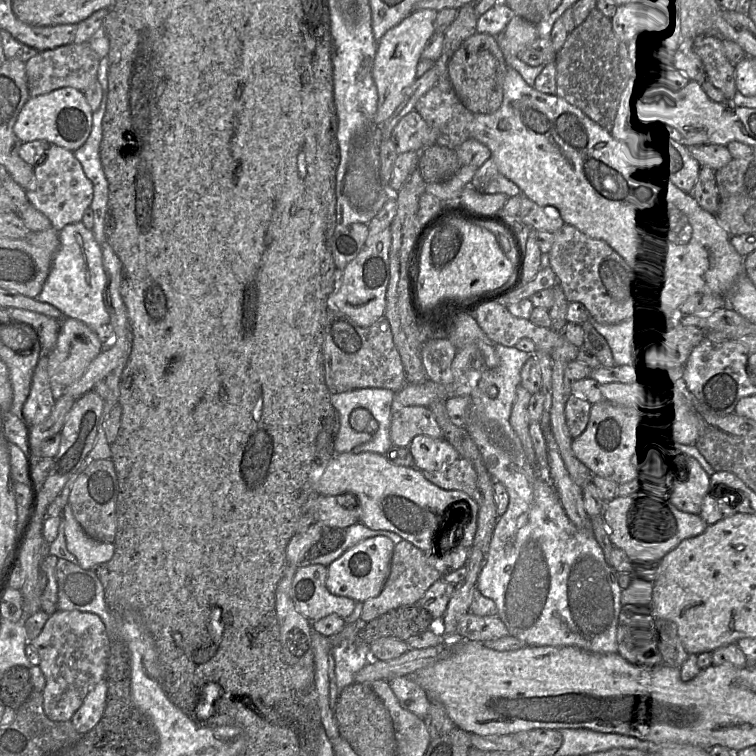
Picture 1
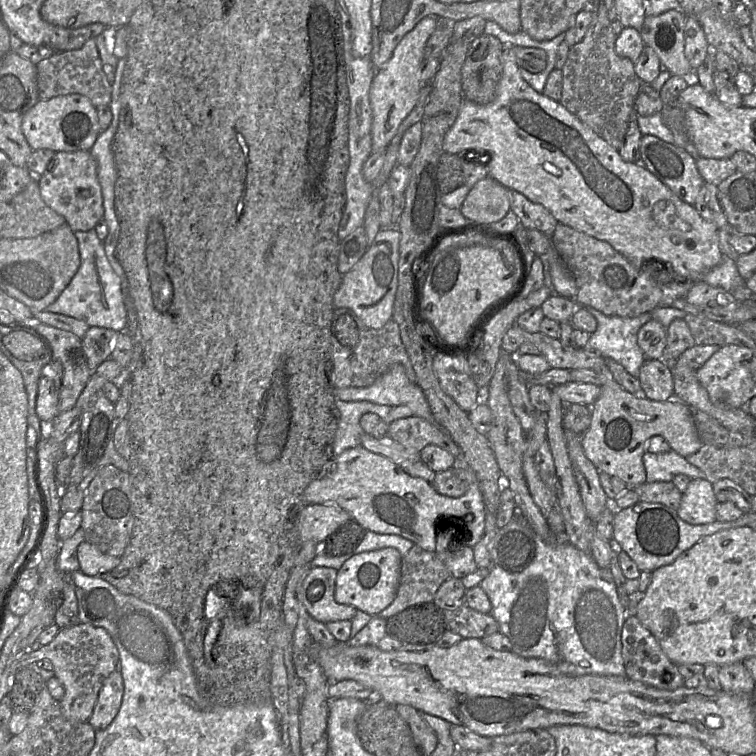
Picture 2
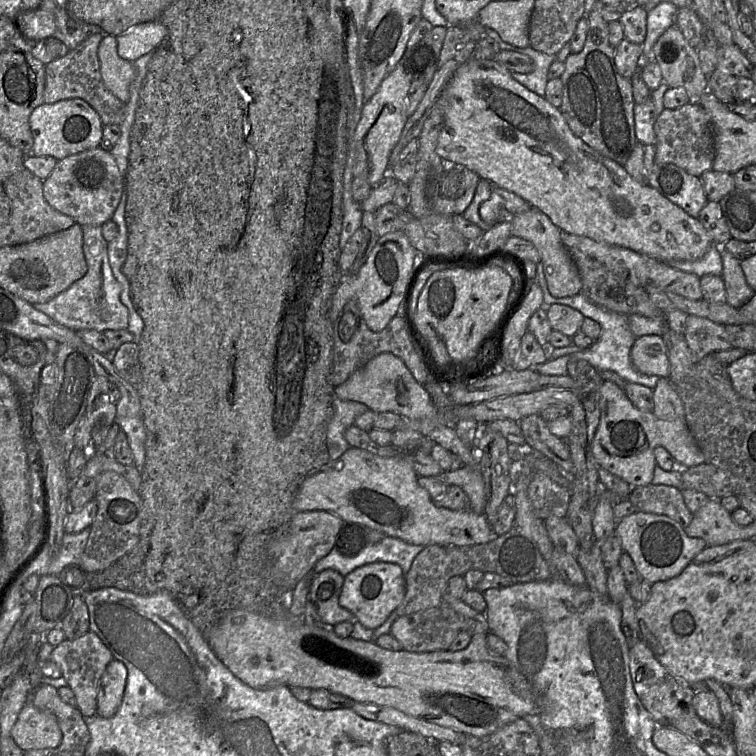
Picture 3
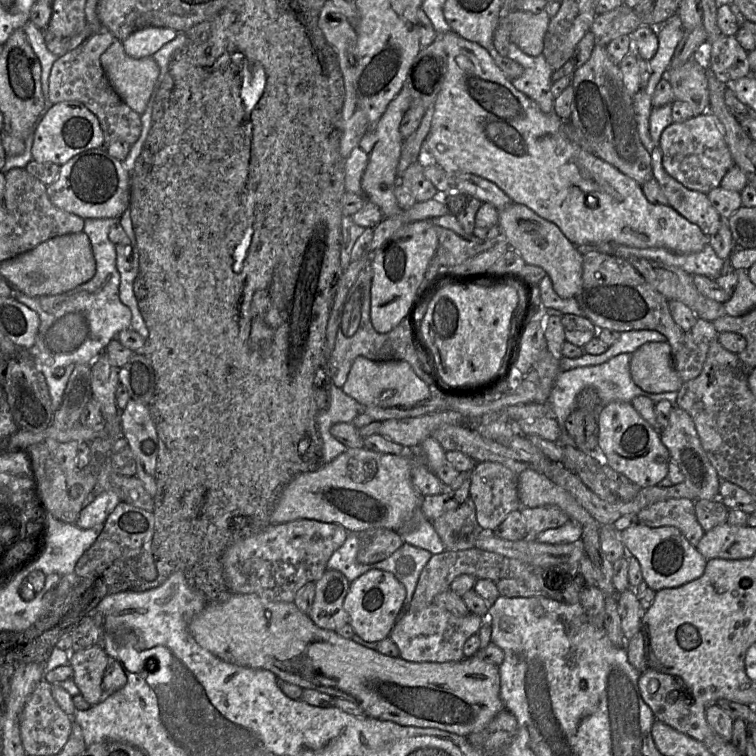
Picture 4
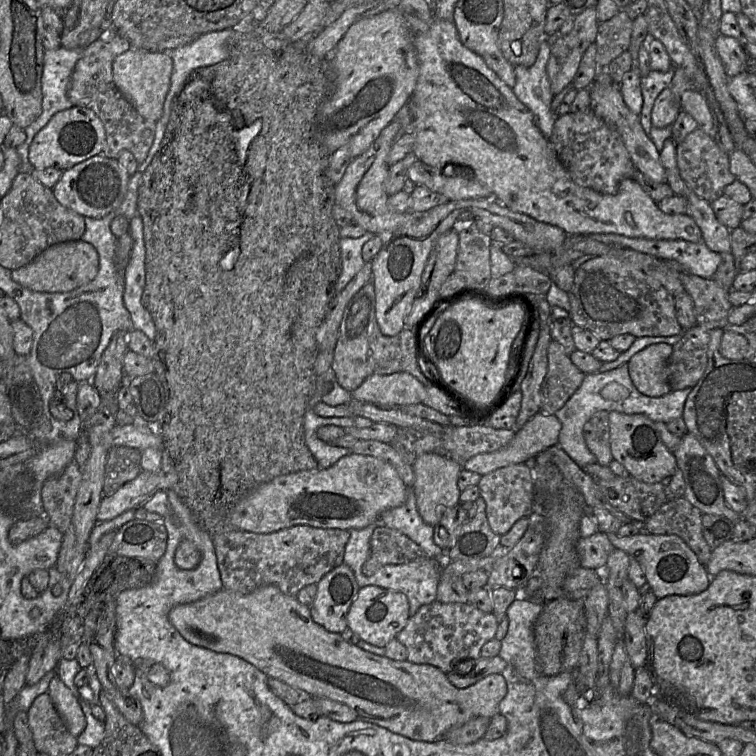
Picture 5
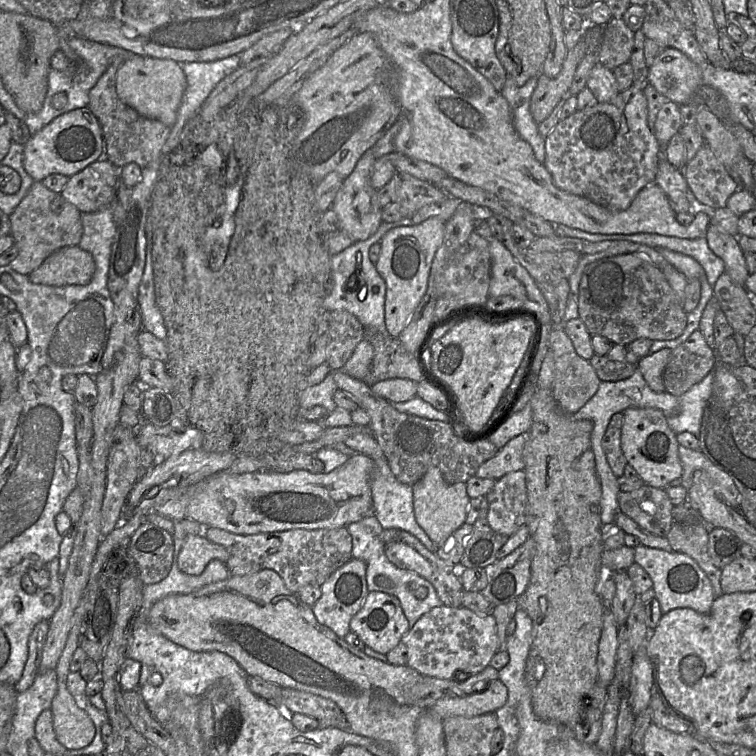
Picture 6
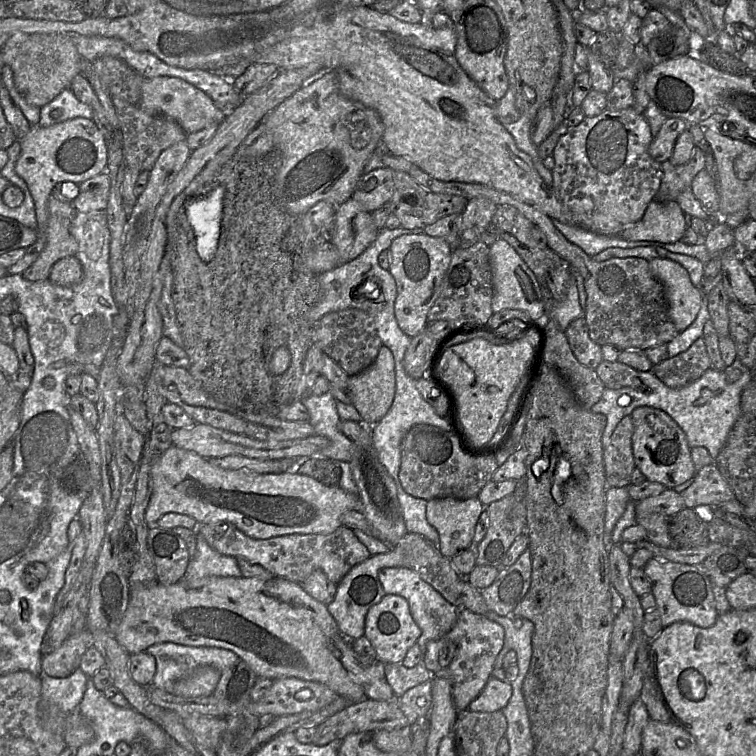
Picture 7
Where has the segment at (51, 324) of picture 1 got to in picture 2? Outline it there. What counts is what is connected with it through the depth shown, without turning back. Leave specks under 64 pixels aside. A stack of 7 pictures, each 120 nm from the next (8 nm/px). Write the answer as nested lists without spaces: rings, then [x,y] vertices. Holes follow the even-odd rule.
[[[36,319],[28,320],[29,322],[19,323],[35,329],[46,341],[51,350],[51,365],[53,373],[58,381],[58,411],[65,412],[72,409],[83,389],[85,388],[92,371],[87,362],[87,358],[82,349],[81,339],[73,333],[48,326]]]

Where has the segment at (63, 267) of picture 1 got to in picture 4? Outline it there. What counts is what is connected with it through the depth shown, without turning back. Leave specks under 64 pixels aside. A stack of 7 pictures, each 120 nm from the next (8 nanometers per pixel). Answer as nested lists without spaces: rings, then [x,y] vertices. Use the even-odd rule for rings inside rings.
[[[87,218],[84,219],[84,233],[89,237],[93,255],[96,262],[96,272],[87,282],[74,289],[50,296],[30,297],[12,288],[12,297],[35,311],[40,319],[40,325],[35,343],[31,348],[32,355],[37,369],[44,375],[48,385],[53,414],[58,408],[65,389],[65,381],[59,381],[54,370],[59,367],[67,367],[72,364],[91,364],[105,350],[106,346],[113,339],[116,339],[119,332],[130,328],[131,311],[119,298],[120,275],[116,267],[116,249],[114,243],[108,238],[108,233],[114,224],[119,223],[119,218]]]

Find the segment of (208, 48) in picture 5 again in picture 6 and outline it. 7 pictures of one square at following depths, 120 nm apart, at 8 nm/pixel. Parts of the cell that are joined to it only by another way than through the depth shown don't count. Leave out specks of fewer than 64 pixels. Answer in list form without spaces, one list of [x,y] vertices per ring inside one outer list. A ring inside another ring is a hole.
[[[240,55],[212,62],[182,62],[187,86],[177,111],[176,121],[186,122],[200,111],[213,89],[241,65]]]

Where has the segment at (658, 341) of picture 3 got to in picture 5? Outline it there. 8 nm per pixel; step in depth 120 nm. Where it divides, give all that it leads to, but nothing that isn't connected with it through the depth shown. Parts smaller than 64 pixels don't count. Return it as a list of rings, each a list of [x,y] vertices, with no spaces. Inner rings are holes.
[[[657,343],[631,357],[627,363],[628,372],[640,393],[649,397],[661,397],[671,391],[666,377],[666,361],[671,353],[671,345]]]

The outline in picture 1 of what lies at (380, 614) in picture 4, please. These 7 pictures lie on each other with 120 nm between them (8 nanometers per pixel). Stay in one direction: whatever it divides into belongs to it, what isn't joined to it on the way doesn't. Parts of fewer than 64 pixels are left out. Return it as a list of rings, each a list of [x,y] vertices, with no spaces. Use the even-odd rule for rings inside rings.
[[[379,535],[367,538],[347,549],[328,566],[328,590],[334,595],[348,597],[361,603],[378,596],[389,577],[394,547],[395,544],[390,538]]]

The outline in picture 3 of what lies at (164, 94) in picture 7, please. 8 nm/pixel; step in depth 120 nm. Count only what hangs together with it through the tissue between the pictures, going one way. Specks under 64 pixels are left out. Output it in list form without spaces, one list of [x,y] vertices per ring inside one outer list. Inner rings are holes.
[[[104,34],[97,54],[105,86],[120,101],[127,103],[130,98],[130,84],[135,78],[133,62],[118,55],[116,37],[107,34]]]

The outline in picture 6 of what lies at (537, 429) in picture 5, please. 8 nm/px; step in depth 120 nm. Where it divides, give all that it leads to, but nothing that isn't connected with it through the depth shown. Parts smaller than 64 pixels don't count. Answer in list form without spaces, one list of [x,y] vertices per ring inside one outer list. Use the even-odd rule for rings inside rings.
[[[527,433],[511,439],[497,454],[484,462],[475,476],[484,479],[498,480],[504,475],[524,470],[523,451],[527,441]]]

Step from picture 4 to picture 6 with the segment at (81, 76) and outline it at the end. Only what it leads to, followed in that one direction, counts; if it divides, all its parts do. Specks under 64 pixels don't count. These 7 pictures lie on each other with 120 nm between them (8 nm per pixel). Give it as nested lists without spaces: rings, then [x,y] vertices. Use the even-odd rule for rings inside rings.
[[[111,63],[89,91],[87,108],[95,115],[101,126],[104,139],[104,157],[121,168],[128,163],[135,163],[141,169],[154,159],[161,159],[162,148],[167,141],[171,127],[160,121],[138,114],[122,102],[116,91],[116,73],[120,63]]]

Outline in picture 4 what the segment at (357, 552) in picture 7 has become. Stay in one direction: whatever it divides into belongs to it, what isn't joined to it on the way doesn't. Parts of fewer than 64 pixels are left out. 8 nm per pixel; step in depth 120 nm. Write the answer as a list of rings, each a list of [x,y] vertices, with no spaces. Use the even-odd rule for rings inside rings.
[[[312,519],[270,524],[265,530],[243,538],[227,548],[223,555],[223,572],[229,592],[257,594],[273,601],[291,602],[297,591],[307,582],[316,582],[328,570],[327,562],[345,542],[348,531],[339,524]]]

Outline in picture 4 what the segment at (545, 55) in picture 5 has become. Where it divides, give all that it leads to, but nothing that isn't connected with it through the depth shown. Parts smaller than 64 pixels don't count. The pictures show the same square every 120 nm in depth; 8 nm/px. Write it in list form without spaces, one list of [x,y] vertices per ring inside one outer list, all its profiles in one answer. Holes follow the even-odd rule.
[[[510,43],[510,48],[508,48],[507,57],[516,61],[519,63],[523,69],[523,74],[511,81],[512,85],[525,95],[527,95],[530,99],[535,101],[541,111],[543,113],[550,113],[554,112],[553,109],[553,95],[551,92],[551,85],[552,85],[552,74],[553,69],[549,65],[549,63],[546,61],[543,54],[537,55],[537,56],[530,56],[526,53],[524,53],[522,50],[520,50],[515,44]]]

